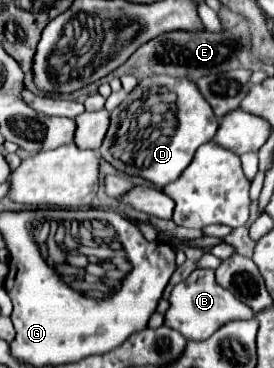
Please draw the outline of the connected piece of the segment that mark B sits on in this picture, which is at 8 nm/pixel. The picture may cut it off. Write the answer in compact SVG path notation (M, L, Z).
M196 268L184 282L176 284L168 302L170 302L170 308L164 314L164 326L178 330L186 340L204 340L210 334L214 334L218 326L230 320L246 320L254 316L250 306L240 302L226 288L222 288L214 278L214 270L208 270L208 268Z

